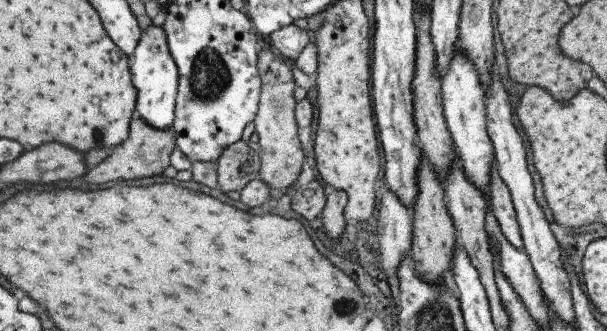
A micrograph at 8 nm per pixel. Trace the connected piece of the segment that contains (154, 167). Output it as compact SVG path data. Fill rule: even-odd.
M133 116L128 126L127 138L113 147L103 162L91 168L85 176L89 184L105 184L115 180L131 180L131 178L147 178L157 176L170 165L169 154L176 146L176 138L172 128L156 129L147 124L141 117Z

